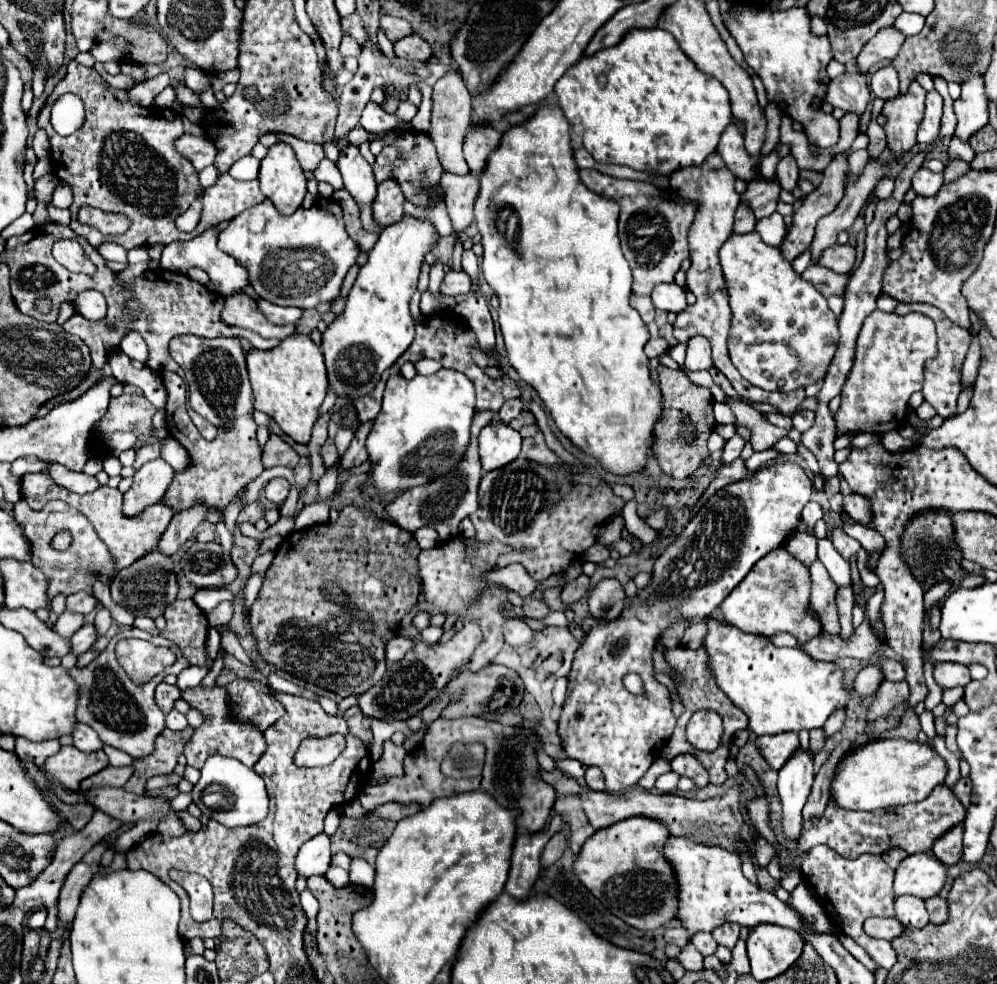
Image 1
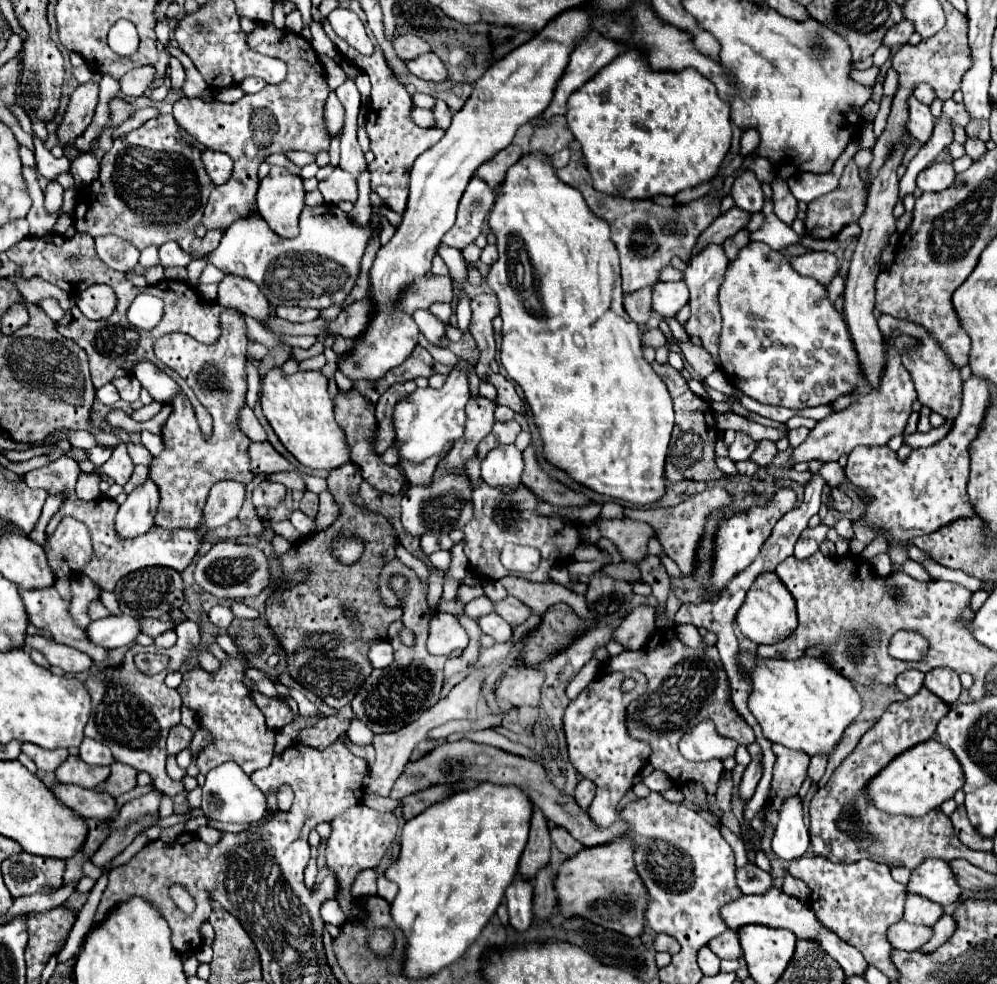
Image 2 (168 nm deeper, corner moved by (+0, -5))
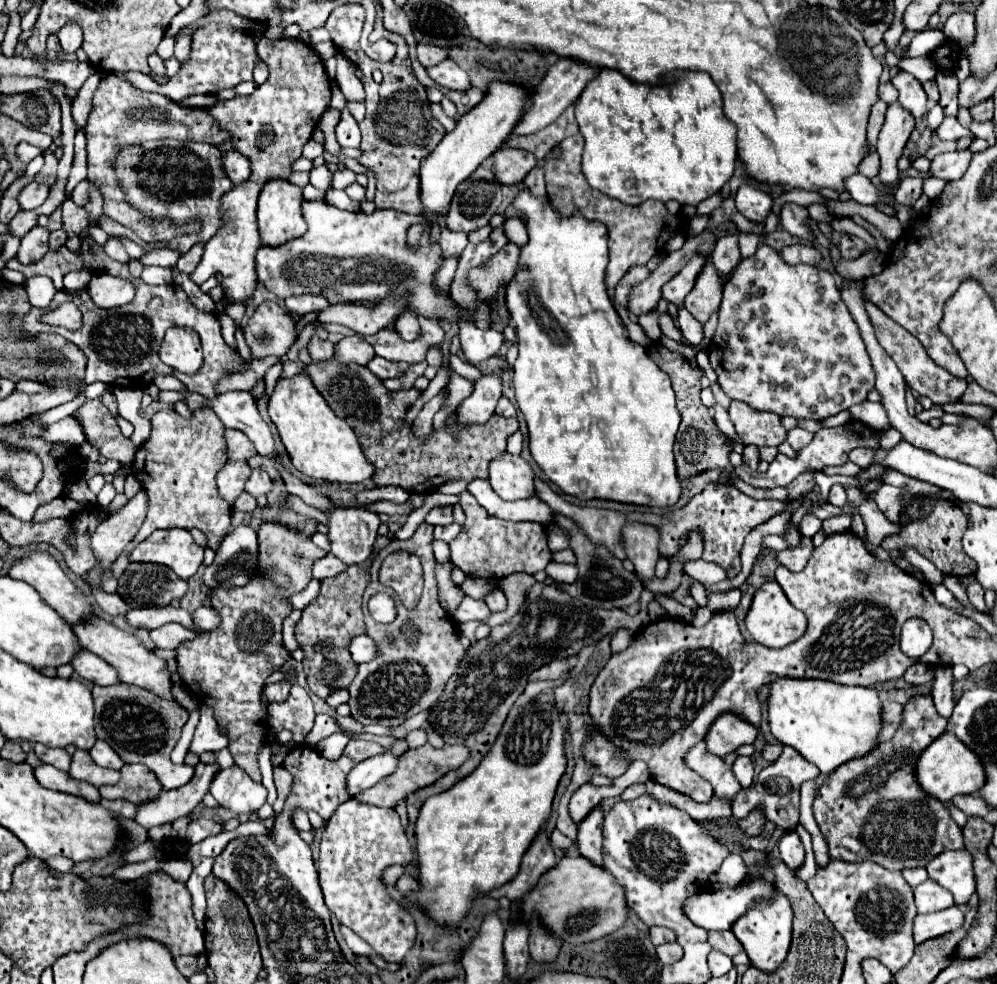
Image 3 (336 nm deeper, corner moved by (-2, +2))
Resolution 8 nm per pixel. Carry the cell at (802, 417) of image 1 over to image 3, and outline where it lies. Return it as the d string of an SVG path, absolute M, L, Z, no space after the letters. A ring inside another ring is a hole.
M794 428L794 430L790 430L788 432L788 444L798 452L800 448L804 448L806 444L810 444L812 442L812 438L814 438L814 434L810 434L808 430L802 430L802 428Z

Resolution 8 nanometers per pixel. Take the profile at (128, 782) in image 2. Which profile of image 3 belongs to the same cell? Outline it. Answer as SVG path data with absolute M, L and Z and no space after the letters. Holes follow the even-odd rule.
M126 764L120 770L122 778L114 786L102 786L100 794L108 800L128 800L132 804L142 804L148 800L156 800L162 790L162 784L156 780L154 772L144 764Z

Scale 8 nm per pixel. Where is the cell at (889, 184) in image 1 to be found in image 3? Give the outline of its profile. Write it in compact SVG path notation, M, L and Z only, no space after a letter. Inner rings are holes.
M946 116L942 126L936 130L936 134L942 138L942 140L960 140L962 136L972 136L976 138L968 128L960 126L960 122L954 118L954 116Z

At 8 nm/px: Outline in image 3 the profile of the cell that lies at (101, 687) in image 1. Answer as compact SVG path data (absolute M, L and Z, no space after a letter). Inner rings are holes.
M122 682L108 688L94 686L92 698L96 704L96 716L94 716L96 736L108 742L126 764L138 762L152 768L156 778L162 782L164 790L172 790L188 784L188 780L194 776L194 768L186 764L176 766L170 760L170 752L180 738L182 726L188 722L188 712L178 702L162 700L160 696L148 690Z

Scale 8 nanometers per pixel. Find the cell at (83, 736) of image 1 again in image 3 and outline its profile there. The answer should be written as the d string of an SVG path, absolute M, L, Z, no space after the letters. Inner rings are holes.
M98 740L94 744L94 748L90 750L90 756L92 760L98 764L98 766L104 766L104 768L112 768L112 770L120 770L124 766L124 760L104 742L104 740Z

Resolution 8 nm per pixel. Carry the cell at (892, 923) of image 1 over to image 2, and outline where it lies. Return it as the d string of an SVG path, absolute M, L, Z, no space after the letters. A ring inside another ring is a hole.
M898 921L888 931L888 943L892 943L894 949L914 951L914 949L920 949L930 939L930 935L932 935L930 927Z

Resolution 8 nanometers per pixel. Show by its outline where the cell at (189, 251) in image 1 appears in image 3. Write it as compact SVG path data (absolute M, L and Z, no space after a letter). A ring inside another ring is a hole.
M260 304L256 308L256 322L244 328L244 338L252 360L266 356L282 358L298 338L296 318L278 304Z

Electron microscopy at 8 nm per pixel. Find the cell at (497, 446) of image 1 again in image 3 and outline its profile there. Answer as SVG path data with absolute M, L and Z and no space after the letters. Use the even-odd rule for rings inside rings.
M504 452L490 464L490 484L508 502L534 496L534 472L526 460Z

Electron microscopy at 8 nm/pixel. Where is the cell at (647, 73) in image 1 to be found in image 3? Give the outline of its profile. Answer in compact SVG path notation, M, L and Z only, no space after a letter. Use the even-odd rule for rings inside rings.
M602 68L584 88L576 102L576 120L586 142L582 172L594 190L624 204L642 204L652 198L696 206L720 192L732 178L736 164L736 126L722 112L722 96L716 84L704 72L680 72L674 80L670 84L639 83L624 78L618 70Z

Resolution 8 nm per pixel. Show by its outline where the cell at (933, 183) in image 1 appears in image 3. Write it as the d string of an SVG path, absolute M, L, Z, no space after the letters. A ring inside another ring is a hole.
M956 150L956 152L946 152L946 154L938 154L932 160L932 168L930 172L936 178L944 178L944 180L956 180L960 176L964 176L964 172L968 170L972 152L970 150Z

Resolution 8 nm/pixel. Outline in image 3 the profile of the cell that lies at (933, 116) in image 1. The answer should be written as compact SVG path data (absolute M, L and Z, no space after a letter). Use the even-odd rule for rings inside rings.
M902 70L890 82L894 84L894 88L900 94L898 102L906 110L910 110L916 120L920 120L928 112L928 108L926 108L926 92L924 92L922 84L912 74L902 72Z

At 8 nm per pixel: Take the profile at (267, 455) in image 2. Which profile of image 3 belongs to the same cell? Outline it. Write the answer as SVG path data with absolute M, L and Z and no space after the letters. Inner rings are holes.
M226 428L226 448L228 448L228 460L250 460L256 456L256 450L252 442L246 438L244 432L240 430L230 430Z

